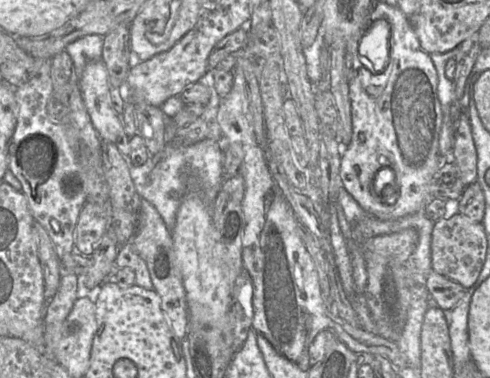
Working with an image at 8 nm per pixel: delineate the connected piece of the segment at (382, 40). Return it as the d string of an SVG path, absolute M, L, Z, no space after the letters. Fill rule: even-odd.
M375 22L359 43L361 63L372 73L383 72L390 59L390 26L387 23L387 31L382 31L379 23Z

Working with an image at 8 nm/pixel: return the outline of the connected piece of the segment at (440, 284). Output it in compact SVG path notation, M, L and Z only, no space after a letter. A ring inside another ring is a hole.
M433 270L427 276L426 287L430 296L443 311L452 310L469 289Z

